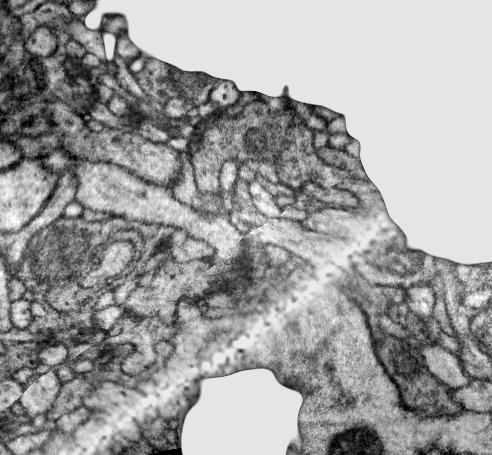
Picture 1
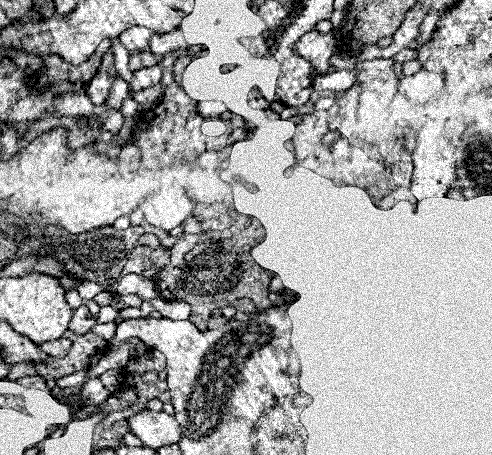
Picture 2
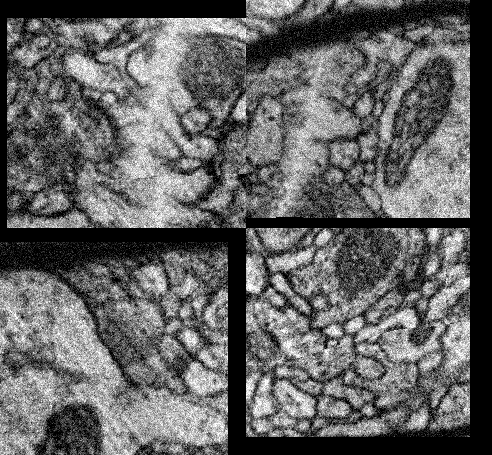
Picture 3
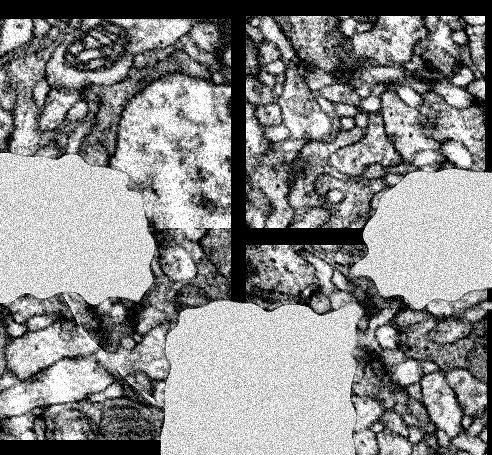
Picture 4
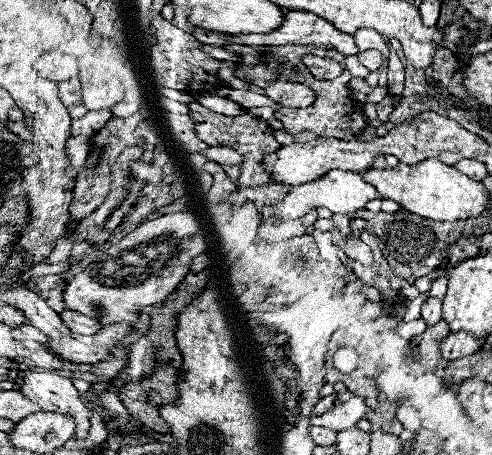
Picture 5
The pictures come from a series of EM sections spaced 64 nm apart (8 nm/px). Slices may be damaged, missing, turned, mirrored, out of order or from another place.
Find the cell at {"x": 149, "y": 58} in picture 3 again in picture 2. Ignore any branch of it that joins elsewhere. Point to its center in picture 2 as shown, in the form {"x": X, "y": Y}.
{"x": 142, "y": 78}

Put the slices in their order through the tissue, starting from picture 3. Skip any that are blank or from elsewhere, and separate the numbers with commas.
3, 1, 4, 5, 2

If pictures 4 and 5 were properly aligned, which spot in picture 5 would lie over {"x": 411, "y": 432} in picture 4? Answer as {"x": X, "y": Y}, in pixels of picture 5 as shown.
{"x": 402, "y": 425}

